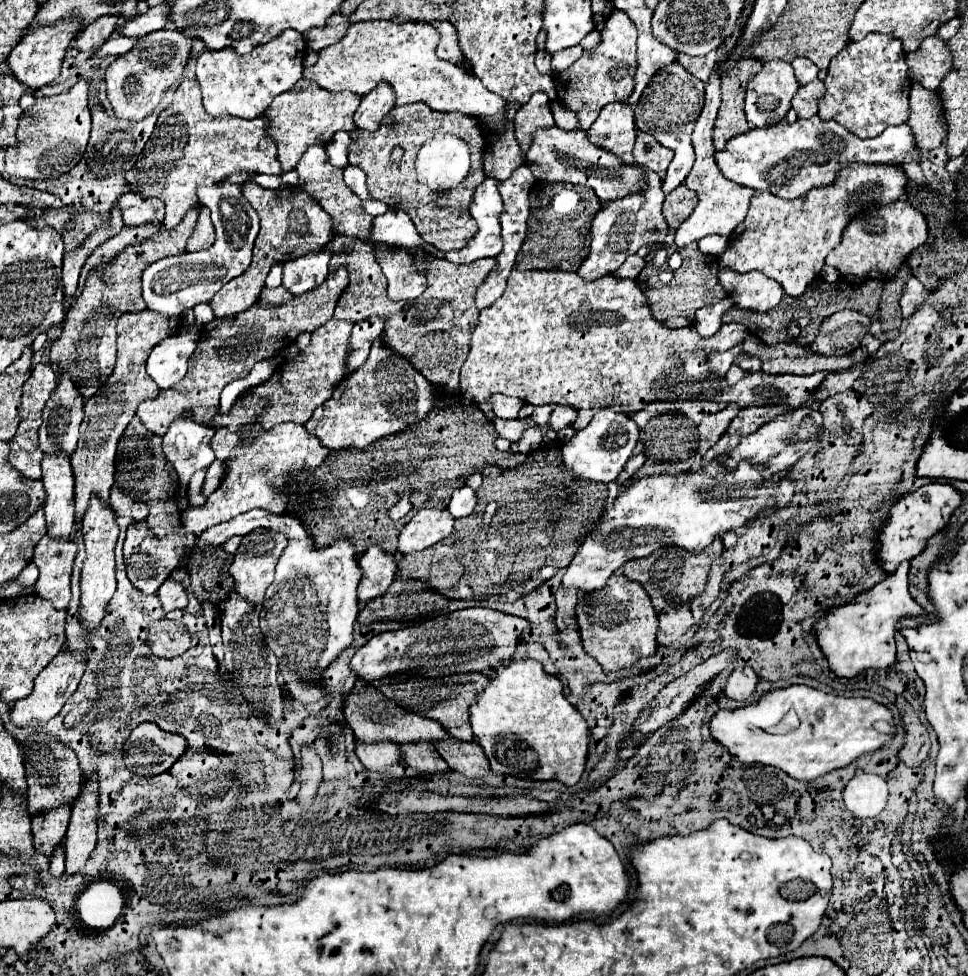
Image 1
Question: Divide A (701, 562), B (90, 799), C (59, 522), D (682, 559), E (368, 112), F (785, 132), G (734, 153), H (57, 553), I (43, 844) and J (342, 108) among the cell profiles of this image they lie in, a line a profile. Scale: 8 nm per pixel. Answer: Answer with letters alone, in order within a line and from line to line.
A D
B
C
E
F G
H
I
J

